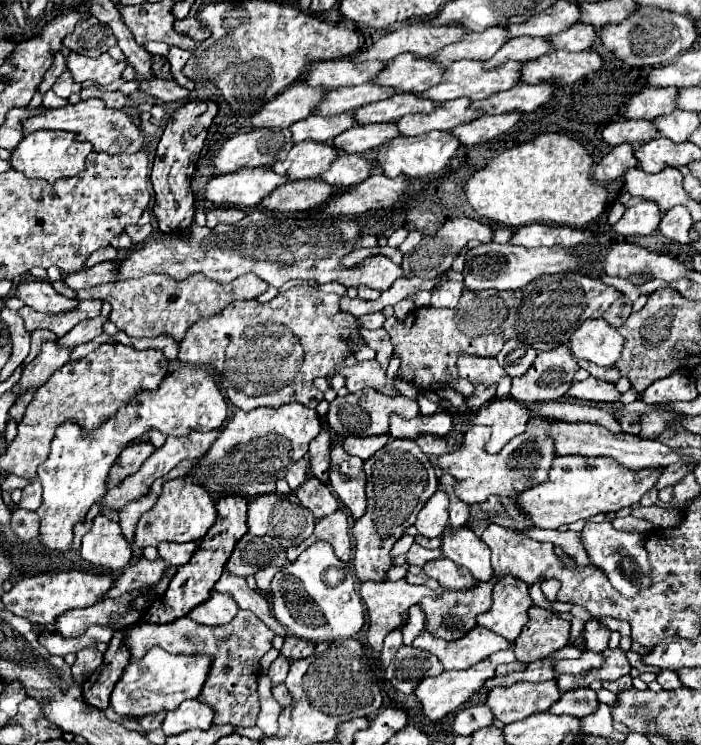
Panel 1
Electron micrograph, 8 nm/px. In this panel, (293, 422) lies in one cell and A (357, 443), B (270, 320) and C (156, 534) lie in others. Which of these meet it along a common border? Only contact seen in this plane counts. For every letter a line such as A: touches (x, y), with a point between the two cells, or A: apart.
A: apart
B: touches (275, 407)
C: touches (201, 486)

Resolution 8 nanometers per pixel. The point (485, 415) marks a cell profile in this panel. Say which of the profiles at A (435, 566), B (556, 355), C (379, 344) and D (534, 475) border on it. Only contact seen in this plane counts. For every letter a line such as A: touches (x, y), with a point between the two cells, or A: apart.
A: apart
B: touches (518, 401)
C: apart
D: touches (490, 436)

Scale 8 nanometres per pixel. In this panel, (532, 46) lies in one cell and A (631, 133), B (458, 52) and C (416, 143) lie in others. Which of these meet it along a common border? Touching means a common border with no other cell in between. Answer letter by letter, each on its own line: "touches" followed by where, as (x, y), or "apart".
A: apart
B: touches (497, 51)
C: apart

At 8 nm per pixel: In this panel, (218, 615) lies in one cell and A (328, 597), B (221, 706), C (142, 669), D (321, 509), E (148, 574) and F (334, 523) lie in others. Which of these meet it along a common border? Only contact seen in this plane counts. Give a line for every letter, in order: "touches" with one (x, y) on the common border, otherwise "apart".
A: apart
B: touches (212, 625)
C: apart
D: apart
E: apart
F: apart

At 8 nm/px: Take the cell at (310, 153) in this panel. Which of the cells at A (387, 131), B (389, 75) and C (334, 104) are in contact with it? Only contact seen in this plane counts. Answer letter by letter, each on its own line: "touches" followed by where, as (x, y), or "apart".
A: touches (336, 147)
B: apart
C: apart

